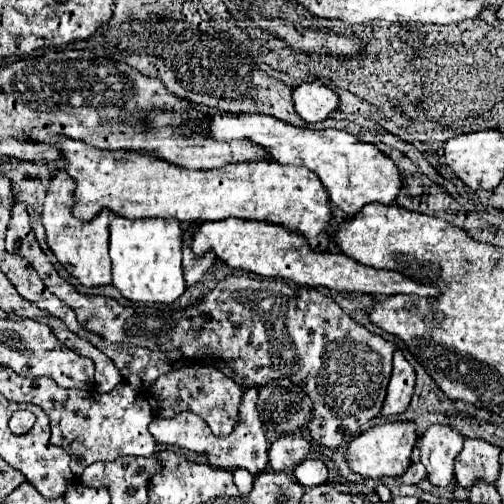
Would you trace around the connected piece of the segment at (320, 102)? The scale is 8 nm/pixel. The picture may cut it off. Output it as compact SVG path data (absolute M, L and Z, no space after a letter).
M321 80L303 82L293 90L293 106L305 122L321 122L337 110L339 98Z

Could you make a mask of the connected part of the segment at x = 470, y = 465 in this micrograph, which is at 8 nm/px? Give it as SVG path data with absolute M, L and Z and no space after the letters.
M465 438L465 446L455 462L455 480L461 488L475 486L477 480L497 484L499 478L499 454L495 446L485 440Z

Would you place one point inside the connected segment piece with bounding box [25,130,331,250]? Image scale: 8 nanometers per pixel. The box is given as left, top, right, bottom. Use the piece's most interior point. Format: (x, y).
(134, 184)

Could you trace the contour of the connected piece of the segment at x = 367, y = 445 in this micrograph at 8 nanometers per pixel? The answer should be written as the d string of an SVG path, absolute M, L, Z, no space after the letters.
M387 422L375 428L369 428L367 432L355 436L345 450L347 464L351 472L359 474L361 478L383 478L383 476L401 476L411 460L411 452L417 444L415 424L413 422Z

